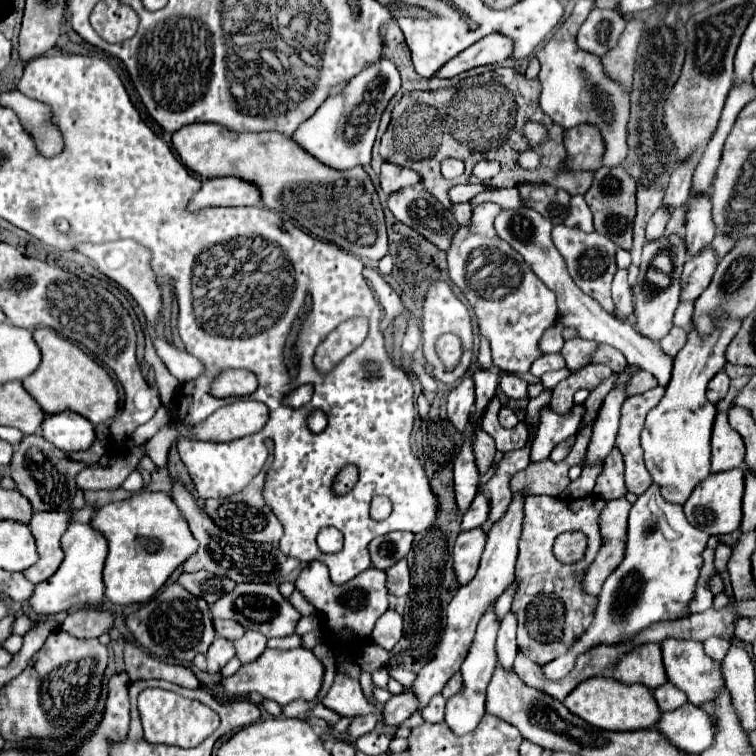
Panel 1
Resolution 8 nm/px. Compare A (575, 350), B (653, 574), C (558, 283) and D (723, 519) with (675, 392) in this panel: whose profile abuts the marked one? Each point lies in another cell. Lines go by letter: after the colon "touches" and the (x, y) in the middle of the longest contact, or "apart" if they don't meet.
A: apart
B: touches (663, 495)
C: touches (671, 372)
D: touches (696, 486)

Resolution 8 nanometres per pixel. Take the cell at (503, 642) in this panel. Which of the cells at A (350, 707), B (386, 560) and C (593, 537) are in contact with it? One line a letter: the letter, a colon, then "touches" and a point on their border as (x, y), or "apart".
A: apart
B: apart
C: touches (516, 628)

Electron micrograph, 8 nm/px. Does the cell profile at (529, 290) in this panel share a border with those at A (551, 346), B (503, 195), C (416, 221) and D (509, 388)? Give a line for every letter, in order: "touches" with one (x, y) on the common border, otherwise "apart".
A: touches (542, 334)
B: touches (491, 202)
C: touches (452, 238)
D: touches (511, 372)

